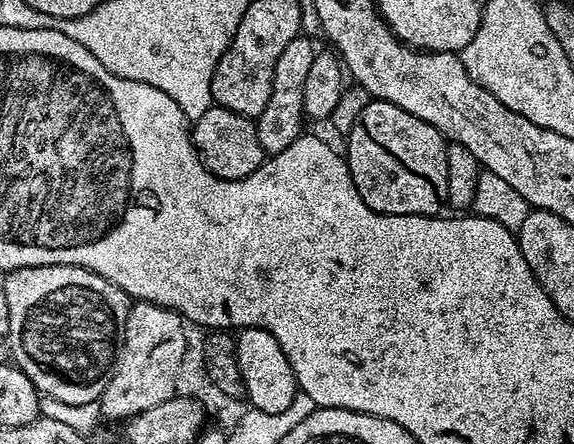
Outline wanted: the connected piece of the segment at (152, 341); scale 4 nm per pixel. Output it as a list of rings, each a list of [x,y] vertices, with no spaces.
[[[136,301],[128,310],[124,340],[120,343],[120,354],[112,368],[110,383],[106,383],[100,396],[101,418],[127,422],[129,417],[138,415],[166,399],[177,396],[176,380],[184,365],[184,352],[188,349],[188,337],[184,334],[186,322],[179,313],[154,303]]]

